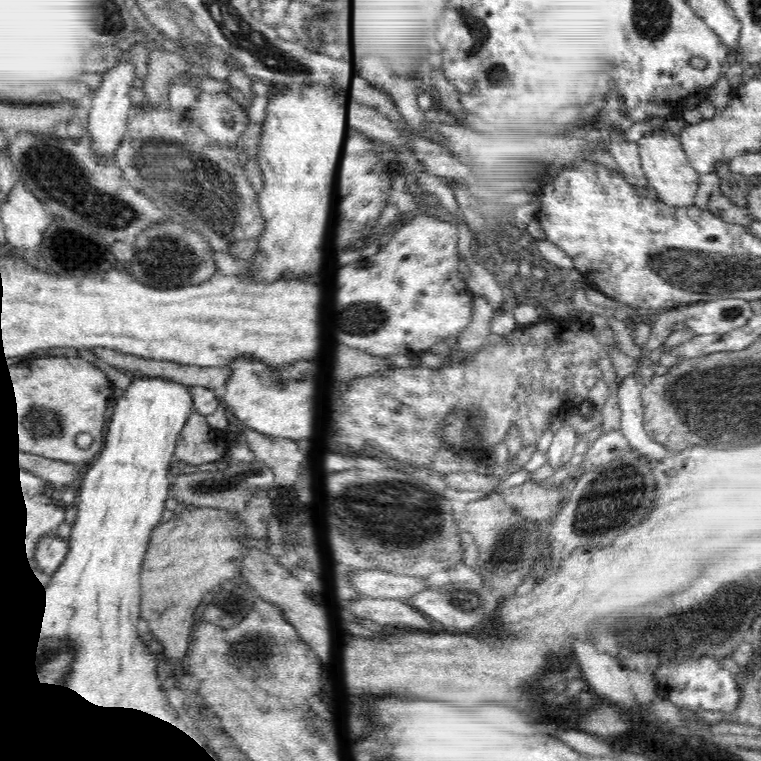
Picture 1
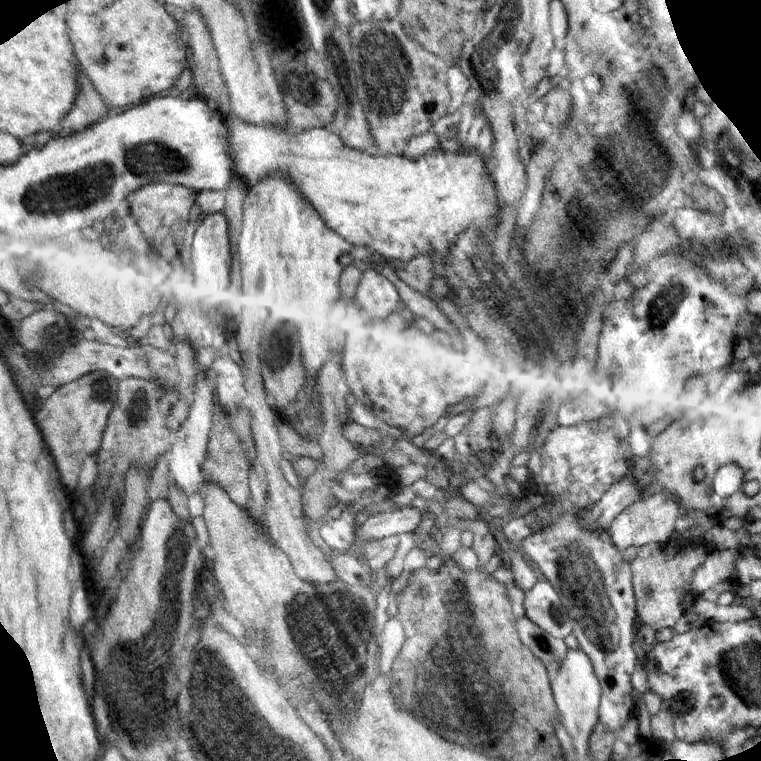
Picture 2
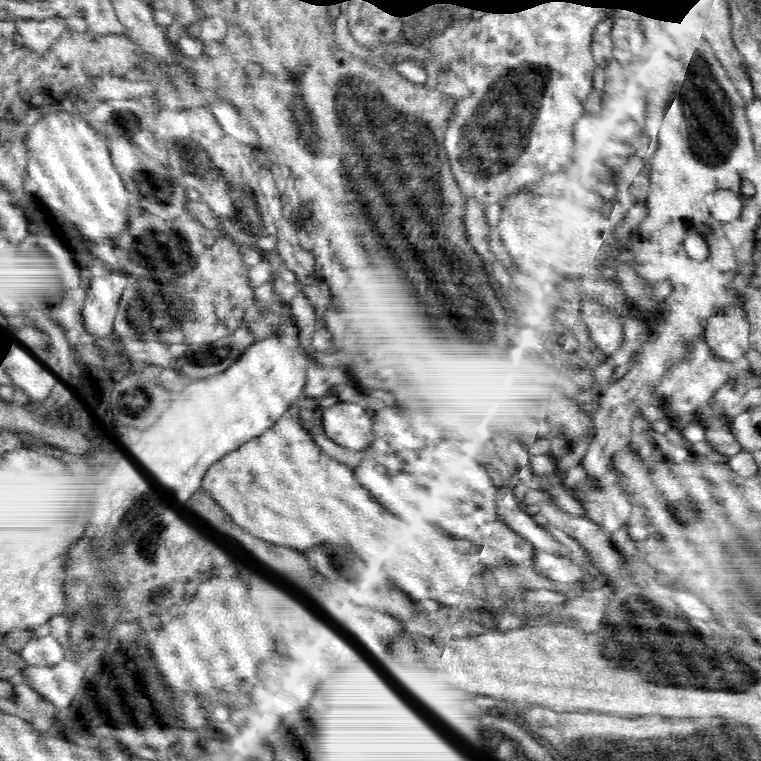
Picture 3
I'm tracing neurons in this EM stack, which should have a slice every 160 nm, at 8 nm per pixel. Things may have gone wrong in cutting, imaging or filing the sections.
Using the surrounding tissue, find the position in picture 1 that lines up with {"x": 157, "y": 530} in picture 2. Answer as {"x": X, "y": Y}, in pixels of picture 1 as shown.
{"x": 462, "y": 622}

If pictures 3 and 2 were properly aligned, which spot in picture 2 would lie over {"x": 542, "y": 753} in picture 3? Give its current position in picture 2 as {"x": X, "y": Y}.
{"x": 186, "y": 630}

